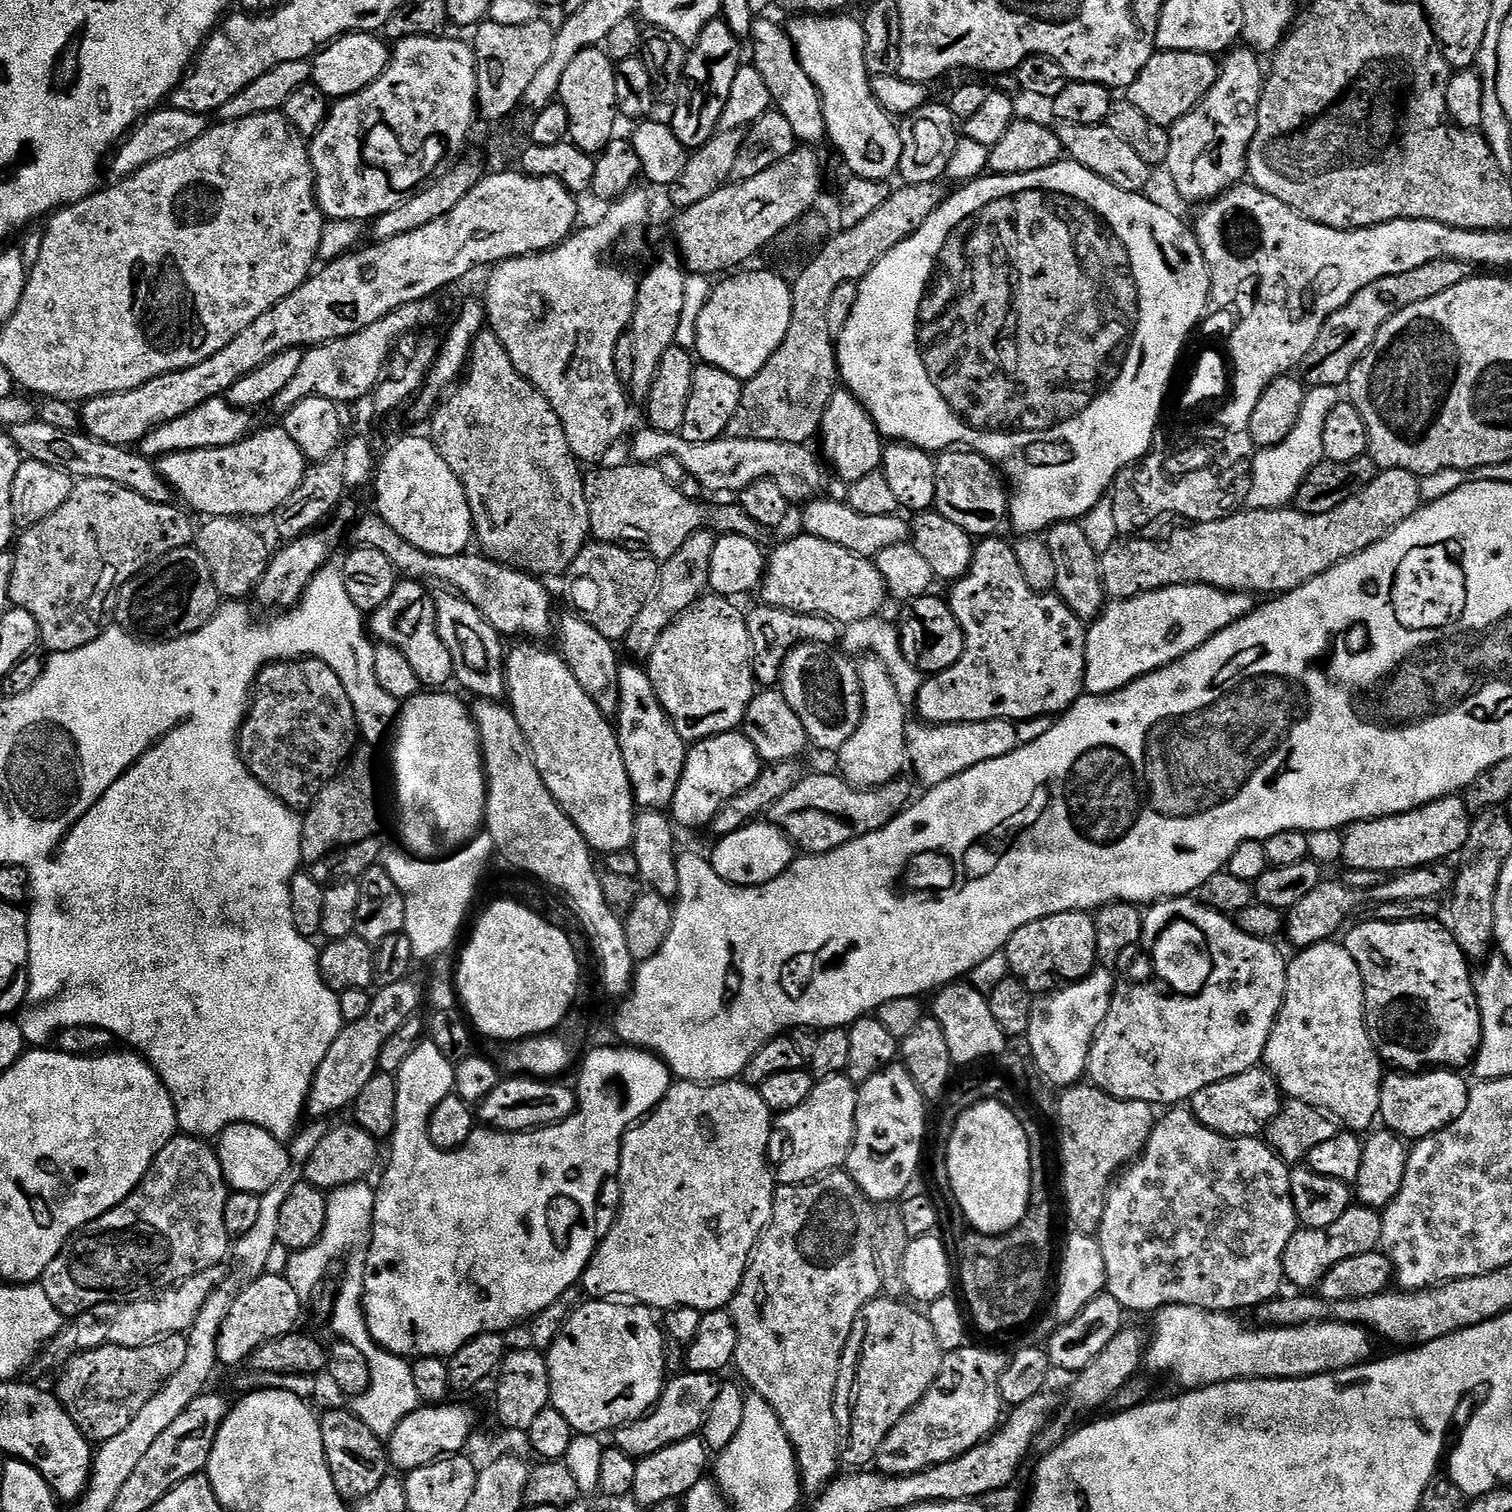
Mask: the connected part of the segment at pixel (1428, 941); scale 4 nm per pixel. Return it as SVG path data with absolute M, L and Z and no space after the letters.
M1369 918L1365 924L1353 923L1347 929L1348 937L1342 940L1354 962L1358 962L1358 970L1362 974L1364 1020L1368 1023L1372 1045L1389 1069L1405 1074L1421 1070L1464 1070L1480 1052L1482 1018L1474 972L1468 969L1470 961L1453 938L1451 927L1443 924L1443 928L1440 923L1439 919L1382 922Z

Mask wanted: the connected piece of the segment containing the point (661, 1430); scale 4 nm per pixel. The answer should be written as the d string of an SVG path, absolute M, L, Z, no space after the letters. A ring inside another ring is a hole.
M687 1370L681 1372L681 1376L676 1376L673 1380L671 1377L665 1383L658 1402L645 1416L639 1416L638 1419L631 1420L628 1424L615 1429L615 1448L622 1450L626 1455L631 1456L633 1460L638 1461L644 1460L650 1454L658 1454L658 1450L666 1450L666 1446L674 1446L674 1442L682 1442L691 1436L701 1435L704 1423L706 1422L706 1414L710 1414L710 1405L718 1394L721 1381L711 1372L690 1372Z

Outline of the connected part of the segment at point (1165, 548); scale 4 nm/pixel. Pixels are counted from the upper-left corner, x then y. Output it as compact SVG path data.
M1386 468L1377 475L1374 482L1370 482L1370 486L1366 486L1360 492L1359 496L1351 496L1346 502L1342 502L1342 506L1338 506L1338 510L1330 510L1330 514L1314 514L1311 516L1310 514L1302 514L1296 511L1295 507L1292 506L1285 506L1283 508L1253 508L1251 510L1237 510L1231 516L1224 517L1220 521L1206 522L1205 524L1193 523L1191 526L1184 526L1188 528L1180 528L1177 532L1170 533L1168 540L1134 540L1138 538L1128 538L1132 540L1125 540L1125 538L1120 538L1102 554L1102 575L1105 597L1111 598L1112 600L1129 600L1147 592L1162 590L1170 586L1182 586L1183 584L1205 584L1211 588L1221 588L1227 592L1247 592L1249 594L1257 594L1256 592L1272 592L1268 594L1292 592L1298 586L1302 586L1306 582L1313 580L1318 574L1330 570L1335 564L1341 564L1346 558L1350 558L1370 546L1374 546L1379 540L1386 538L1386 534L1390 534L1402 522L1406 522L1406 518L1410 518L1422 506L1420 482L1421 477L1414 475L1413 472L1398 470L1397 468Z

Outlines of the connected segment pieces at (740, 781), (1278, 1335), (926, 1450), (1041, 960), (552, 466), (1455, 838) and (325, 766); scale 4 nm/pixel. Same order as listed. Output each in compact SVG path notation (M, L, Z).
M743 731L727 732L695 741L688 748L688 757L682 770L678 790L672 799L670 816L677 825L684 828L704 828L742 790L754 786L762 771L762 761L754 742L746 738Z
M1170 1306L1155 1313L1146 1344L1146 1368L1152 1372L1169 1372L1184 1390L1205 1388L1227 1380L1293 1380L1353 1368L1373 1359L1374 1337L1366 1328L1356 1324L1341 1324L1333 1319L1318 1324L1299 1324L1297 1328L1247 1328L1235 1315L1226 1312L1207 1312L1194 1306Z
M965 1346L945 1355L944 1365L930 1390L887 1435L875 1459L883 1475L908 1476L950 1462L987 1440L1000 1427L1006 1405L1000 1397L998 1382L1009 1357L988 1348L972 1347Z
M1063 912L1038 918L1008 939L1008 971L1034 994L1051 994L1061 986L1077 984L1097 967L1096 921L1088 912Z
M490 330L476 336L462 383L447 399L431 413L430 439L465 488L479 551L489 560L537 578L567 573L574 558L589 543L592 527L588 495L584 493L586 476L580 473L581 461L570 450L566 430L562 430L562 422L550 402L518 374L514 362L510 362L510 354L506 354L506 346Z
M1459 795L1443 796L1412 812L1348 825L1344 832L1343 863L1349 869L1399 874L1410 868L1421 868L1424 864L1444 862L1455 857L1467 840L1470 823L1469 805L1460 799Z
M301 658L267 664L257 674L238 751L250 775L268 792L288 808L305 810L329 783L331 772L351 754L356 736L356 704L350 702L342 678L326 662Z

